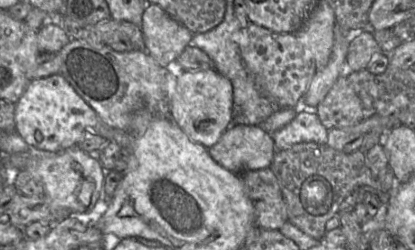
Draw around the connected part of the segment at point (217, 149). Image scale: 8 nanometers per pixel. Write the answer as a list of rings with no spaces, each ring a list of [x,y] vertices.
[[[231,125],[219,141],[208,148],[210,156],[223,168],[235,174],[270,167],[276,152],[270,134],[259,125]]]

